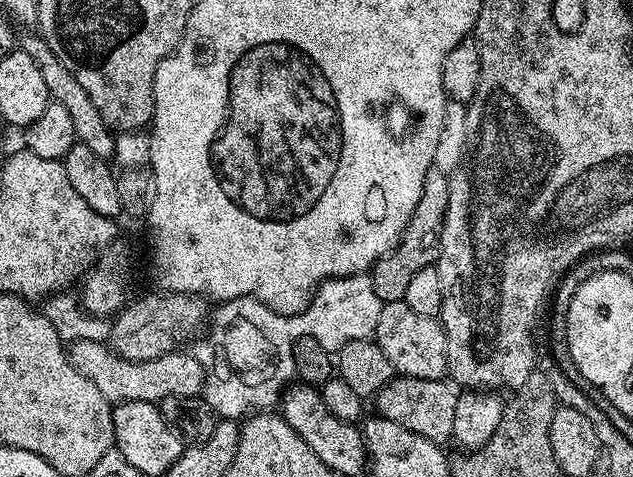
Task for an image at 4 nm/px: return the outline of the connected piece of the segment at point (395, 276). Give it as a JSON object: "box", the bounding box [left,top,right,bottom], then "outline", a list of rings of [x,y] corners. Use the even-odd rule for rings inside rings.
{"box":[371,168,450,303],"outline":[[[431,168],[427,171],[427,179],[423,179],[423,195],[419,195],[419,203],[415,203],[415,215],[407,223],[399,243],[388,255],[379,258],[372,267],[371,276],[375,295],[384,303],[387,301],[404,301],[407,286],[416,273],[423,271],[423,267],[437,264],[441,254],[441,236],[443,235],[443,221],[447,215],[447,198],[450,174]]]}

